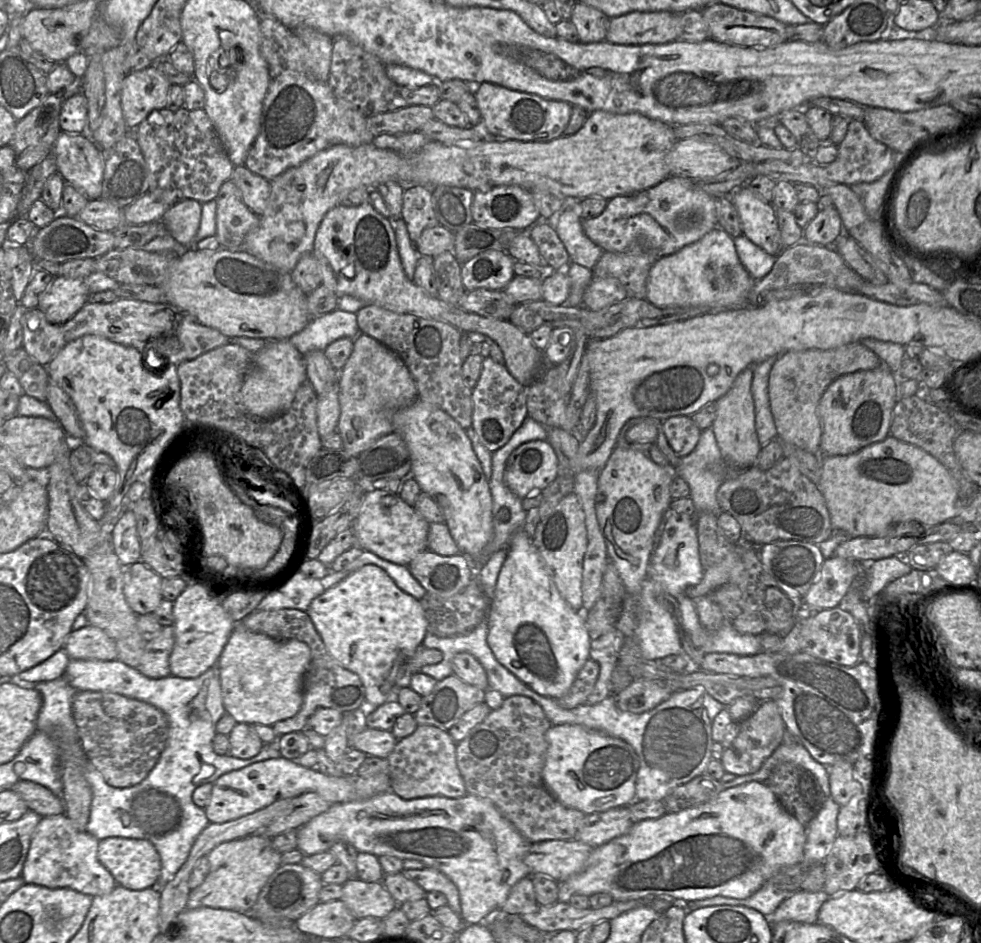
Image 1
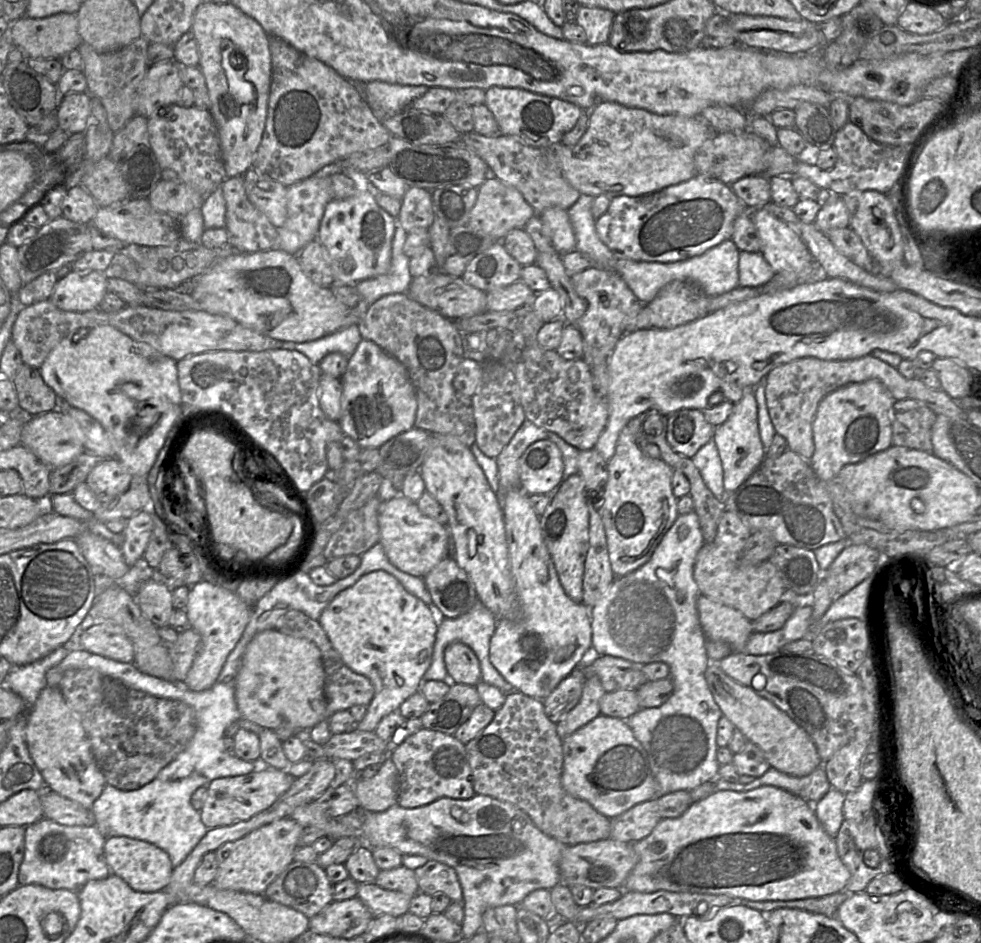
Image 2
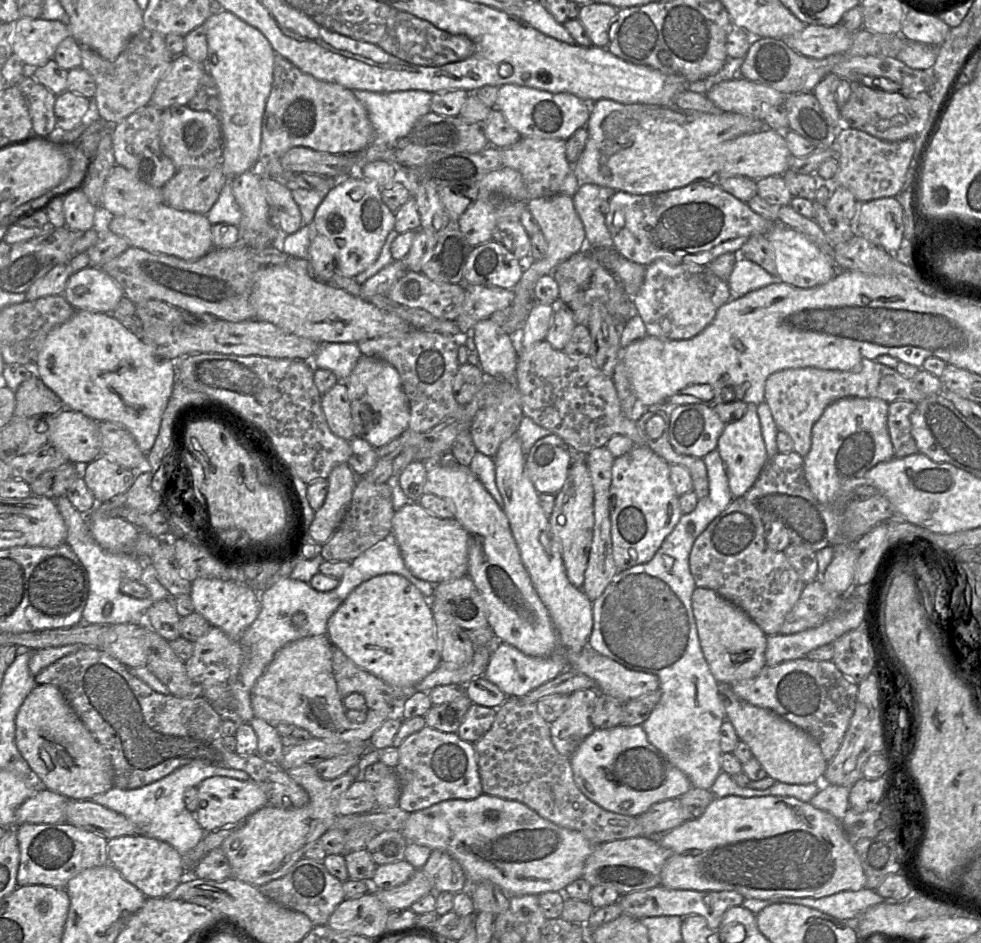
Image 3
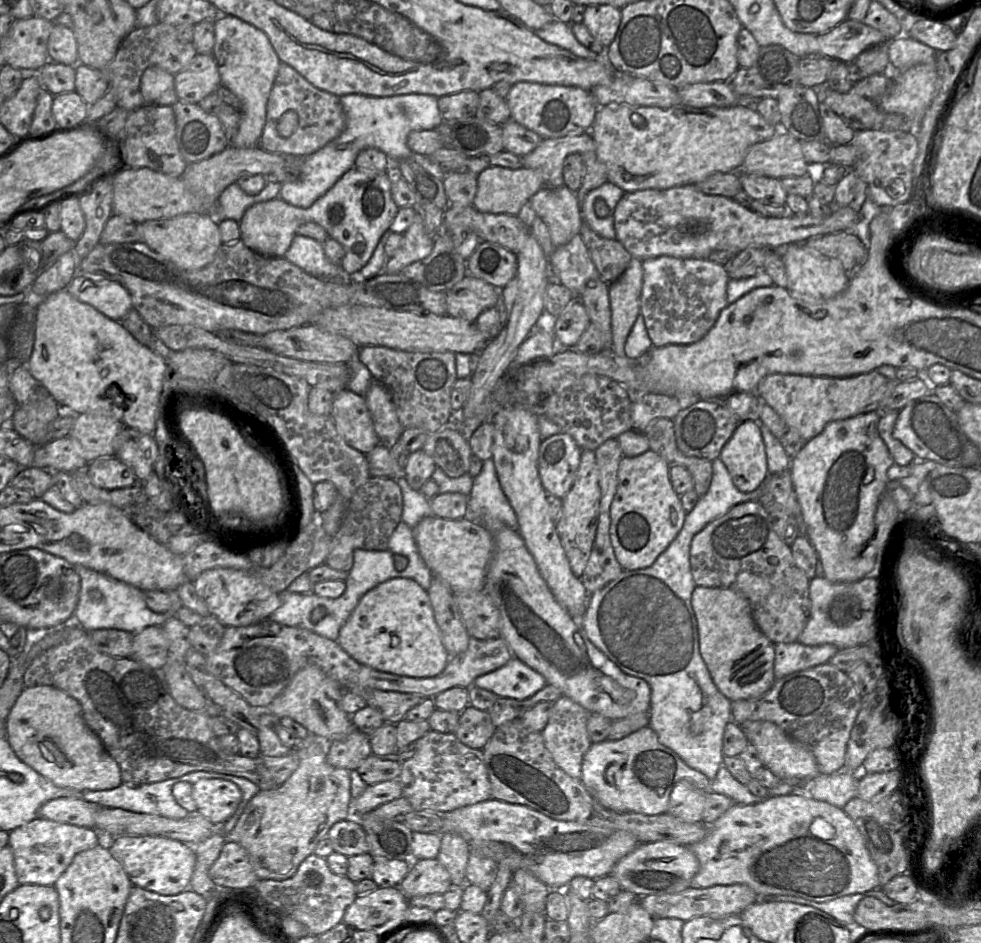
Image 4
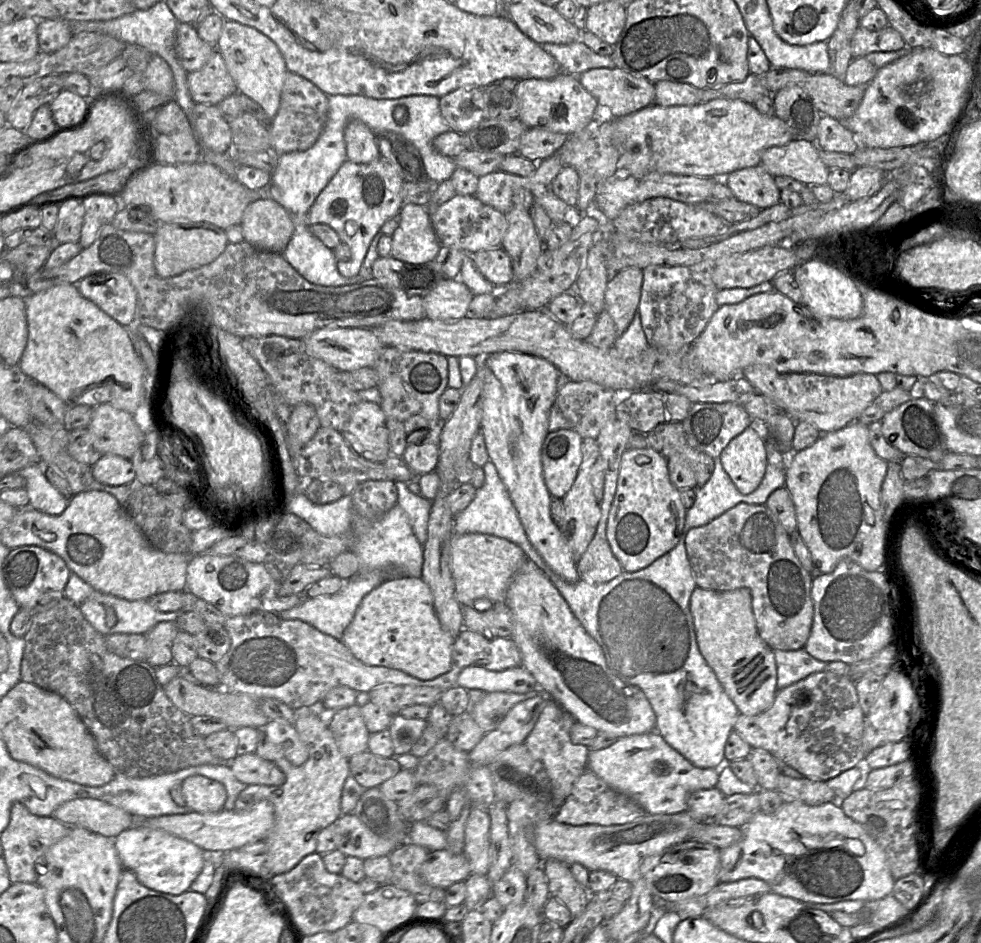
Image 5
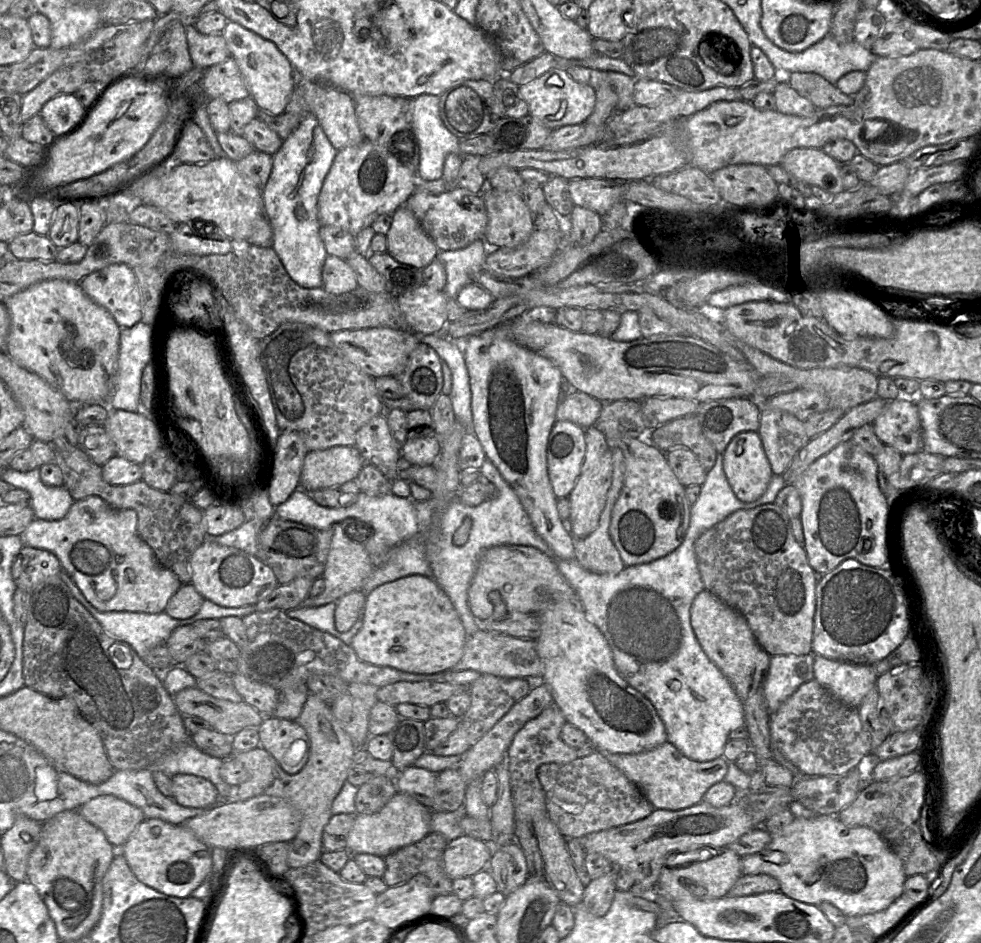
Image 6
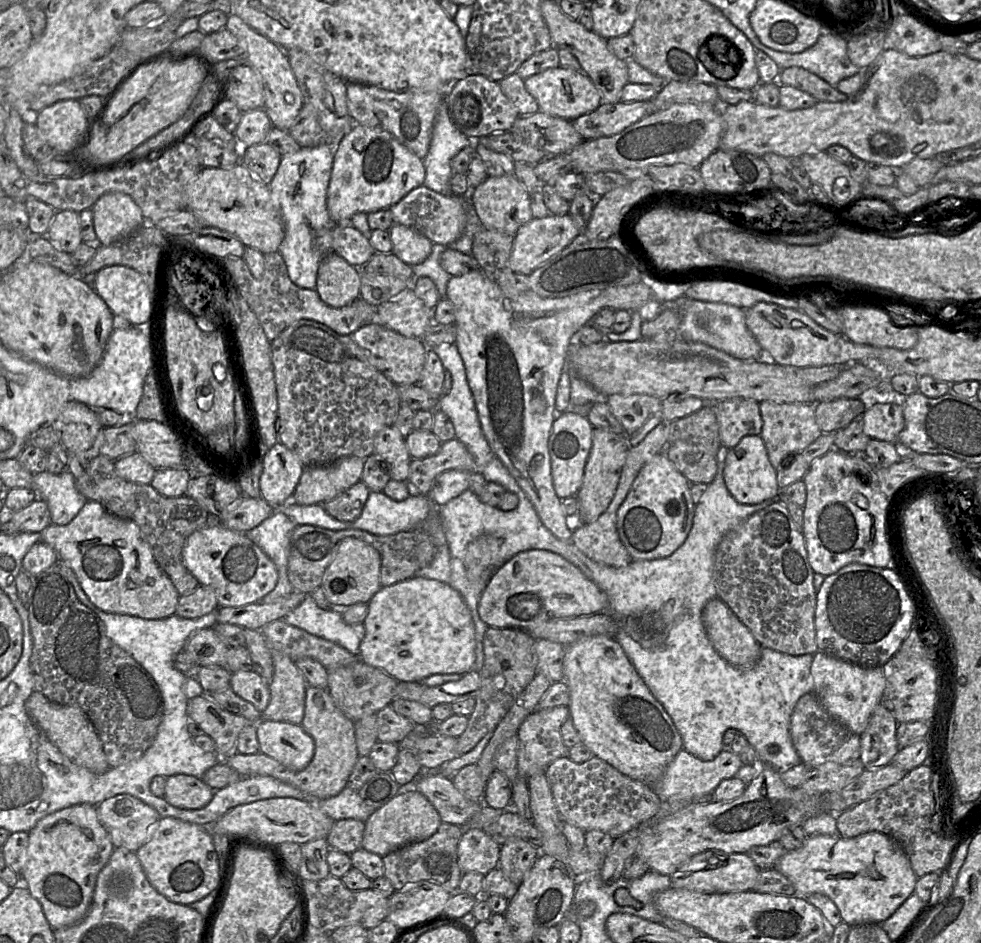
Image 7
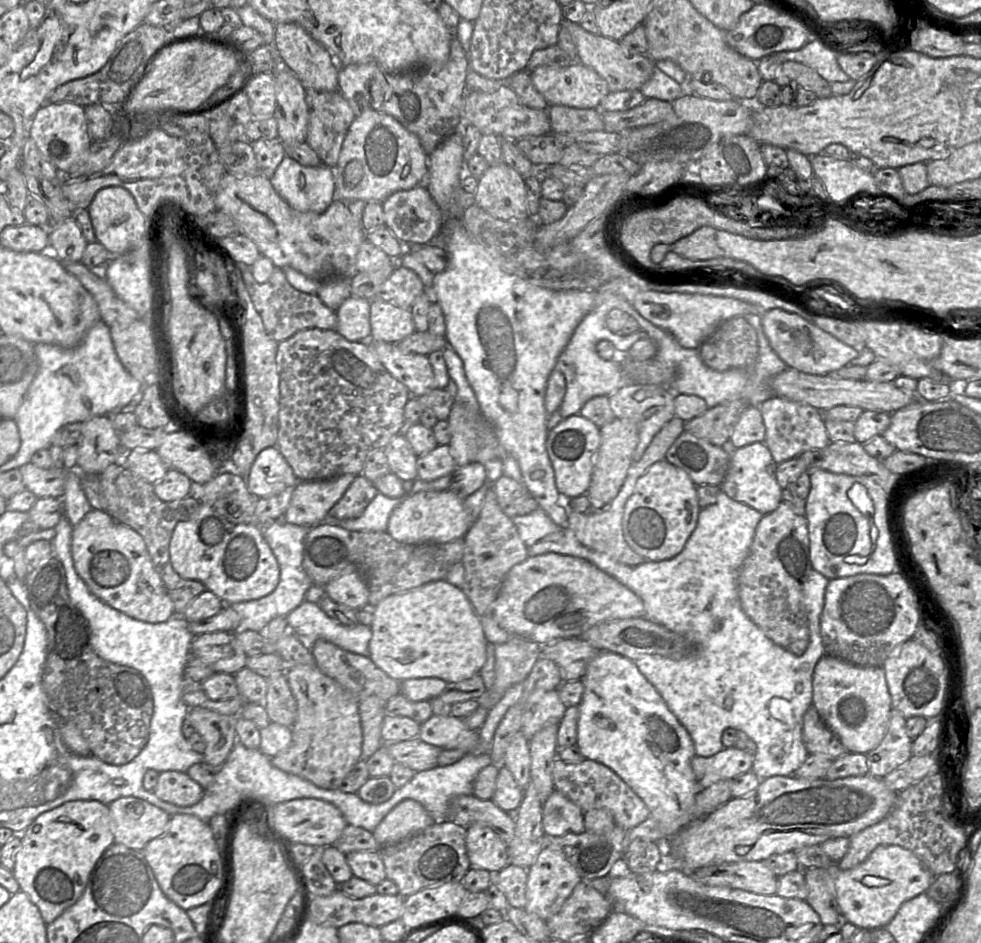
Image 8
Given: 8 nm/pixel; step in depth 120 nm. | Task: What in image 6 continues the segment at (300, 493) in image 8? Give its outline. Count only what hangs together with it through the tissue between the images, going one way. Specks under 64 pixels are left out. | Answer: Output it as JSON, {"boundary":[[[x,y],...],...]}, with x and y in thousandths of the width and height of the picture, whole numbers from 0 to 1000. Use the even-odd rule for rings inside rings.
{"boundary":[[[362,473],[315,478],[307,499],[306,517],[319,523],[362,509],[371,491]]]}

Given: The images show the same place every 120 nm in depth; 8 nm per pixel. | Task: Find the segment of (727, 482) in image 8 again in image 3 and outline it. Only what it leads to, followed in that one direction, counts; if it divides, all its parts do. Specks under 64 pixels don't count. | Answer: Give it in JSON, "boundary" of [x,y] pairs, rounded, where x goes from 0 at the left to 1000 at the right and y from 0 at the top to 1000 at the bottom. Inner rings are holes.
{"boundary":[[[761,429],[761,436],[754,445],[739,451],[731,470],[731,478],[738,491],[747,528],[758,527],[770,513],[783,489],[775,446],[771,437],[772,431]]]}

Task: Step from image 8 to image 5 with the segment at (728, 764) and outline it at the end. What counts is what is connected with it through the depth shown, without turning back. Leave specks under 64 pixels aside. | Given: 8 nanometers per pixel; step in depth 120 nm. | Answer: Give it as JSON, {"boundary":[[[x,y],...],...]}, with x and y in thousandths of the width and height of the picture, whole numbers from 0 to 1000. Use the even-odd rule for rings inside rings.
{"boundary":[[[669,775],[631,783],[613,795],[600,796],[598,815],[628,839],[639,844],[660,863],[689,863],[700,859],[700,846],[712,838],[728,836],[732,829],[732,815],[712,814],[682,791]]]}

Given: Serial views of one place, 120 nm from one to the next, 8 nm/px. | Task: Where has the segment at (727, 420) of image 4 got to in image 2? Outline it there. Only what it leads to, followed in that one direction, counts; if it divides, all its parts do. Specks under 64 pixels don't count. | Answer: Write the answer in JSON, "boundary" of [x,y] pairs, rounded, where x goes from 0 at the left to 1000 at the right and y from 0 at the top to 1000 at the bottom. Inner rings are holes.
{"boundary":[[[694,434],[680,441],[679,466],[689,480],[705,486],[717,472],[727,466],[728,455],[729,453],[720,446],[717,436]]]}

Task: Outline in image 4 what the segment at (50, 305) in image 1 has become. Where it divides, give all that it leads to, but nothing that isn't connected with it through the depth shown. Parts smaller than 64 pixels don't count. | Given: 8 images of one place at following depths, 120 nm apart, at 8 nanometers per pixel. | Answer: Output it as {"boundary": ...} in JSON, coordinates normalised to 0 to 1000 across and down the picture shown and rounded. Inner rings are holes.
{"boundary":[[[78,288],[68,308],[114,339],[122,340],[136,327],[134,313],[123,300],[100,291]]]}

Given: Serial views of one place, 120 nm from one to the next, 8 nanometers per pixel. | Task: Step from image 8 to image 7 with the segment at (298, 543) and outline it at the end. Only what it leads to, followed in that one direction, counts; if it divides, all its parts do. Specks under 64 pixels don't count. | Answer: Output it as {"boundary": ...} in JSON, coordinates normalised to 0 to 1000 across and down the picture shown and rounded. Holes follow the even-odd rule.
{"boundary":[[[281,540],[264,558],[250,565],[277,594],[283,606],[281,622],[265,638],[279,639],[300,627],[294,613],[294,592],[297,567],[302,558],[286,540]]]}

